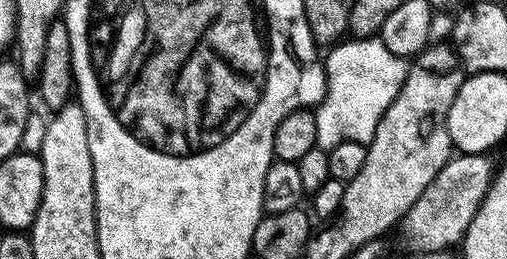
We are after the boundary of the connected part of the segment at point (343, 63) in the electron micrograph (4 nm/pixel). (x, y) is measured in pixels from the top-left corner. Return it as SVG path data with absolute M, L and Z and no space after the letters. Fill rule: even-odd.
M347 38L330 49L331 54L325 58L329 69L329 91L323 95L322 105L314 109L317 128L320 132L341 132L342 140L356 139L357 134L370 134L377 130L383 112L397 98L399 88L407 77L408 61L402 56L393 54L379 38Z

